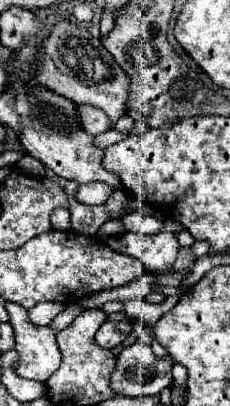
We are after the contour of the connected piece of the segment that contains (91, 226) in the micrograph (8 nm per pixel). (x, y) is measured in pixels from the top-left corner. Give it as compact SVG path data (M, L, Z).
M66 180L64 184L64 194L68 196L68 204L70 204L70 214L72 214L72 230L78 234L86 234L86 236L94 236L98 232L98 228L108 220L106 207L104 204L98 206L84 206L78 204L78 200L74 198L78 190L78 182Z

